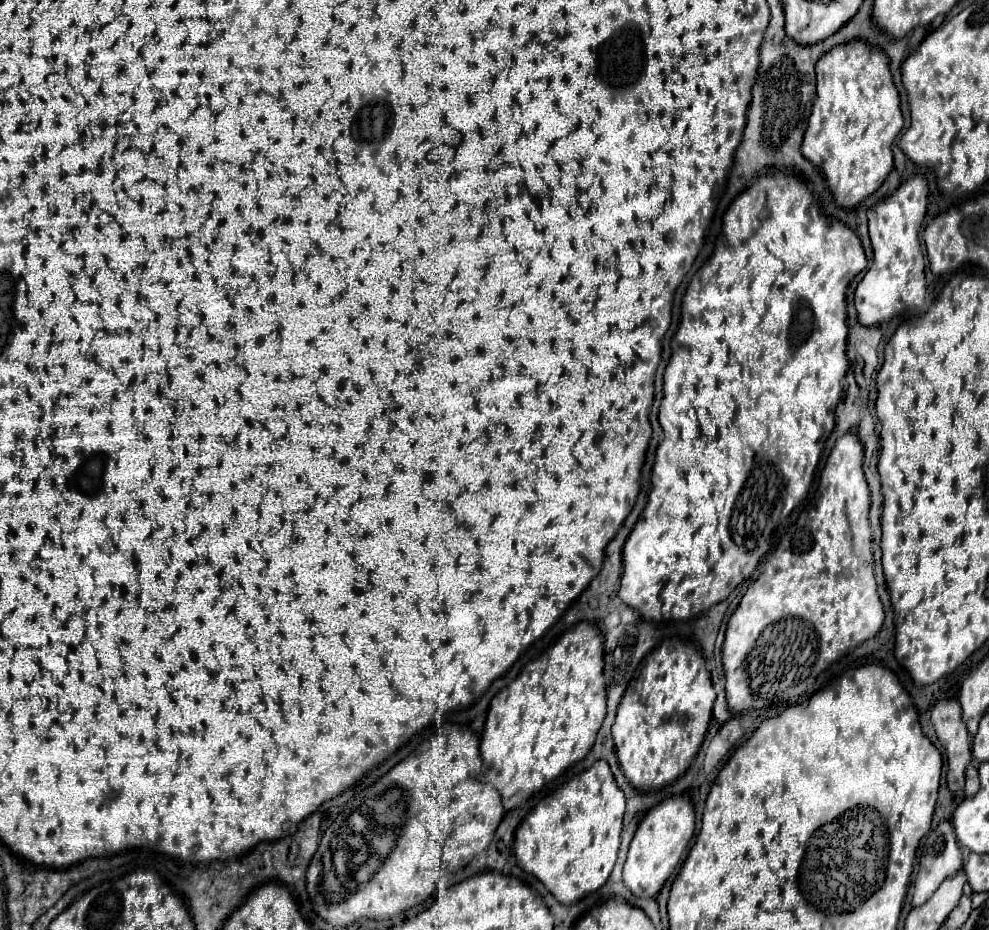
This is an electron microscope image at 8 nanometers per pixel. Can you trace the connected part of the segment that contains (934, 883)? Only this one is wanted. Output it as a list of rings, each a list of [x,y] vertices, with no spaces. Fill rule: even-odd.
[[[942,821],[928,833],[924,849],[926,851],[920,859],[920,871],[914,881],[912,907],[924,905],[934,895],[938,885],[964,865],[964,855],[956,835],[952,833],[950,821]]]

